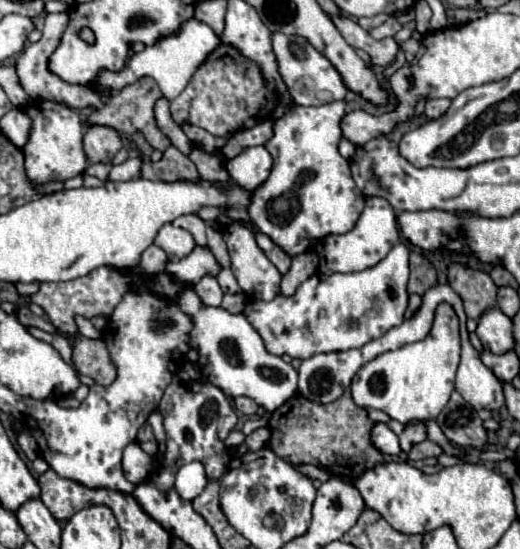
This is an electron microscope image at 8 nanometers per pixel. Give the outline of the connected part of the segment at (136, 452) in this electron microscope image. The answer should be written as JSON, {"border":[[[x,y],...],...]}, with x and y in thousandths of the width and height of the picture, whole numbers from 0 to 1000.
{"border":[[[252,807],[240,814],[240,821],[237,821],[237,862],[240,862],[244,876],[252,876],[260,883],[279,876],[290,865],[294,851],[298,851],[294,829],[279,825],[267,807]]]}

